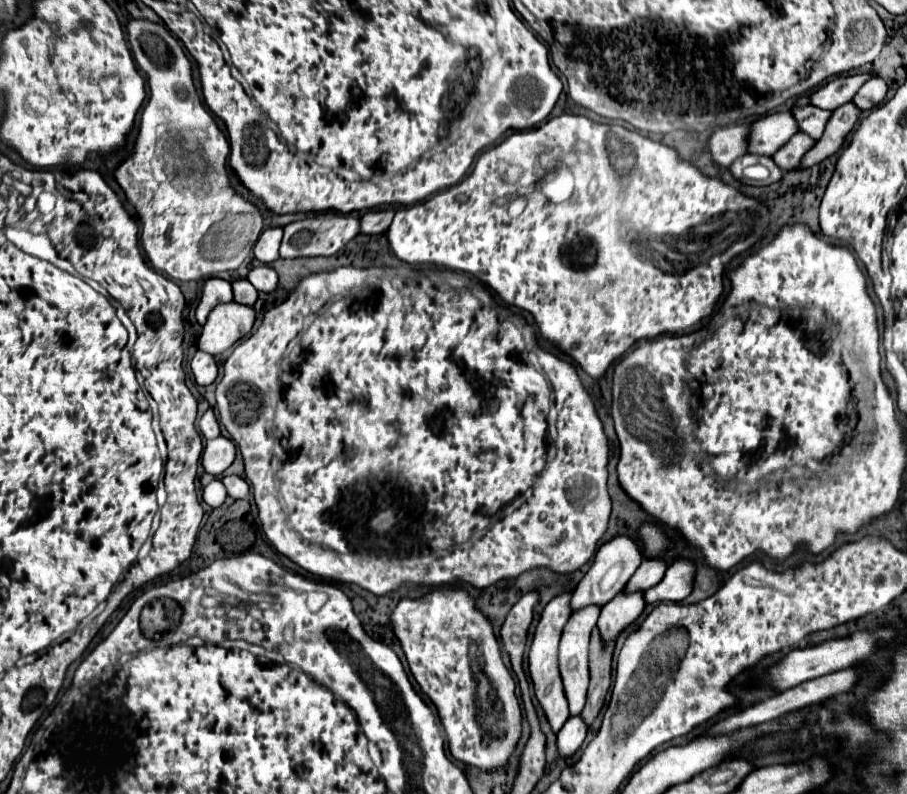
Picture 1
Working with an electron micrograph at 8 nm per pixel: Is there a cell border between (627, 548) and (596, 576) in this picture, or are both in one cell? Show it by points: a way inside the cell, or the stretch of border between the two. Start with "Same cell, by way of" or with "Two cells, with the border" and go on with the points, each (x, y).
Same cell, by way of (598, 574)

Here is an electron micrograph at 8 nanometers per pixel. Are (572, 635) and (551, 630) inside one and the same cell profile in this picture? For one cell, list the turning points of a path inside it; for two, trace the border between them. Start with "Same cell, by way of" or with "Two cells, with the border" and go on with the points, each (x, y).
Two cells, with the border (570, 715), (565, 688), (562, 686), (561, 672), (558, 670), (558, 646), (563, 629), (572, 615), (572, 611)

